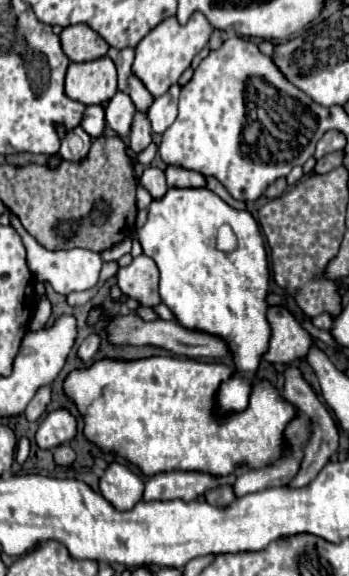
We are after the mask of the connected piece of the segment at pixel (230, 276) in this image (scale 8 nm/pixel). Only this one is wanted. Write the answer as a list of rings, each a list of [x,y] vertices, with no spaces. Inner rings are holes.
[[[169,187],[167,193],[161,199],[153,199],[147,209],[147,221],[143,227],[135,229],[131,235],[133,241],[139,241],[143,247],[143,253],[151,257],[159,267],[159,293],[163,303],[175,313],[177,321],[187,329],[205,331],[217,337],[223,337],[233,355],[235,355],[235,375],[221,383],[217,393],[217,413],[233,413],[243,411],[249,403],[249,393],[253,381],[245,375],[247,371],[255,373],[257,365],[261,361],[261,355],[267,351],[269,345],[269,323],[265,319],[267,303],[265,295],[269,289],[269,265],[267,265],[267,253],[263,245],[263,237],[259,233],[257,221],[251,217],[249,211],[239,211],[227,205],[219,195],[215,195],[207,187]],[[227,223],[231,225],[235,237],[237,237],[237,249],[231,253],[217,249],[217,229]]]

